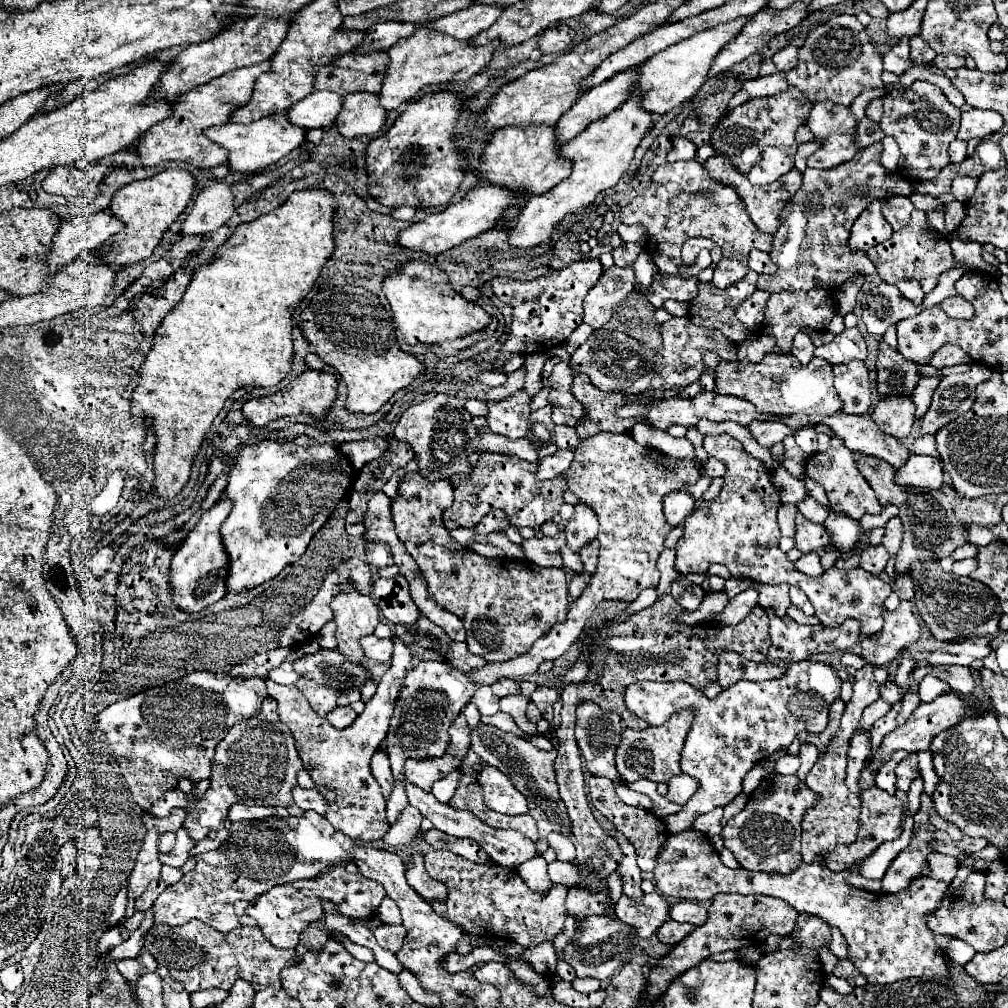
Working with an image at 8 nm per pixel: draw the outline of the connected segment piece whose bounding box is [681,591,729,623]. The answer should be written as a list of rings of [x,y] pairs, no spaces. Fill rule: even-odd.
[[[717,591],[717,593],[709,593],[701,607],[693,613],[685,611],[685,615],[681,615],[681,621],[685,623],[703,623],[703,621],[711,621],[715,619],[717,613],[721,613],[725,607],[729,605],[729,595],[725,591]]]

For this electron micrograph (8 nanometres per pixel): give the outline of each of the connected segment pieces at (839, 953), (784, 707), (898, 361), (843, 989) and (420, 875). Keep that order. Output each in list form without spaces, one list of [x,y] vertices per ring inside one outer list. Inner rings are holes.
[[[832,927],[831,935],[833,935],[833,941],[831,941],[831,953],[837,957],[837,959],[847,959],[847,941],[845,937],[841,935],[839,929]]]
[[[809,659],[789,665],[789,671],[781,679],[759,683],[739,681],[721,691],[715,699],[685,685],[685,681],[643,681],[629,685],[625,691],[625,705],[649,725],[665,723],[669,715],[681,707],[695,709],[695,721],[681,755],[681,769],[699,781],[699,789],[679,813],[665,819],[669,833],[693,829],[695,817],[733,801],[741,793],[743,777],[753,769],[753,765],[767,759],[779,747],[789,747],[801,731],[821,733],[827,725],[829,705],[839,697],[841,683],[843,681],[831,665]]]
[[[887,343],[879,345],[877,391],[881,397],[911,395],[919,377],[921,375],[913,361],[905,361],[905,357],[901,357],[901,353],[891,349]]]
[[[833,974],[826,976],[826,983],[842,995],[847,995],[854,989],[854,986],[852,986],[846,979],[835,977]]]
[[[417,851],[411,855],[411,865],[407,869],[407,881],[409,885],[423,897],[423,899],[445,899],[447,887],[435,885],[435,881],[425,871],[425,853]]]

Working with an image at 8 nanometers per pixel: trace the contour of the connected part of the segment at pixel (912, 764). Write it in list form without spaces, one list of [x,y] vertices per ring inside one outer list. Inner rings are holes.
[[[909,755],[905,757],[905,761],[901,761],[897,765],[897,789],[901,791],[909,791],[913,779],[917,779],[919,771],[917,771],[917,755]]]

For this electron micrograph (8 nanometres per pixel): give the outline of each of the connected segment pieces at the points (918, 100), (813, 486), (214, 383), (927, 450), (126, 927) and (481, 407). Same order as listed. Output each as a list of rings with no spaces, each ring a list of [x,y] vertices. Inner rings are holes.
[[[915,81],[905,91],[893,89],[881,101],[885,113],[879,127],[885,135],[895,137],[897,145],[901,147],[899,175],[913,183],[937,177],[937,173],[951,163],[947,147],[957,139],[961,109],[953,107],[941,89],[927,81]]]
[[[805,479],[805,481],[807,481],[807,493],[809,493],[815,501],[819,501],[821,505],[827,505],[827,503],[829,503],[829,499],[827,499],[827,495],[825,495],[823,487],[821,487],[819,483],[811,481],[811,479]]]
[[[327,189],[293,191],[275,211],[241,223],[209,263],[195,267],[183,299],[155,331],[153,347],[141,365],[139,385],[133,393],[133,415],[153,417],[157,425],[153,487],[159,497],[171,499],[183,489],[211,423],[239,387],[275,387],[291,371],[291,313],[333,255],[333,201],[335,197]]]
[[[917,437],[913,443],[913,451],[915,455],[931,455],[931,457],[939,457],[937,449],[935,449],[935,437]]]
[[[135,911],[131,917],[127,917],[127,919],[123,921],[123,925],[121,925],[121,935],[123,935],[123,939],[129,939],[131,933],[141,925],[141,921],[143,921],[143,913],[141,913],[141,911]]]
[[[469,399],[469,401],[465,403],[465,409],[471,413],[471,417],[487,415],[487,405],[485,405],[485,401],[479,401],[479,399]]]

